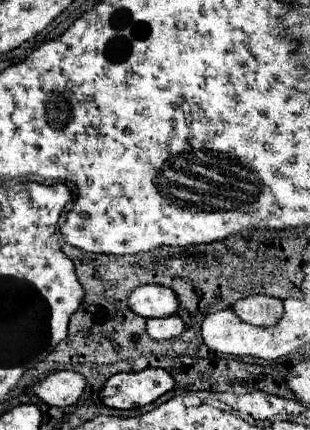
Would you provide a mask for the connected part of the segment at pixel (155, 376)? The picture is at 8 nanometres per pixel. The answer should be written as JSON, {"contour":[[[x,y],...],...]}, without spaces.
{"contour":[[[143,369],[137,373],[117,373],[109,377],[107,385],[117,387],[119,393],[103,397],[103,403],[115,409],[135,409],[153,403],[175,387],[175,379],[165,369]]]}

